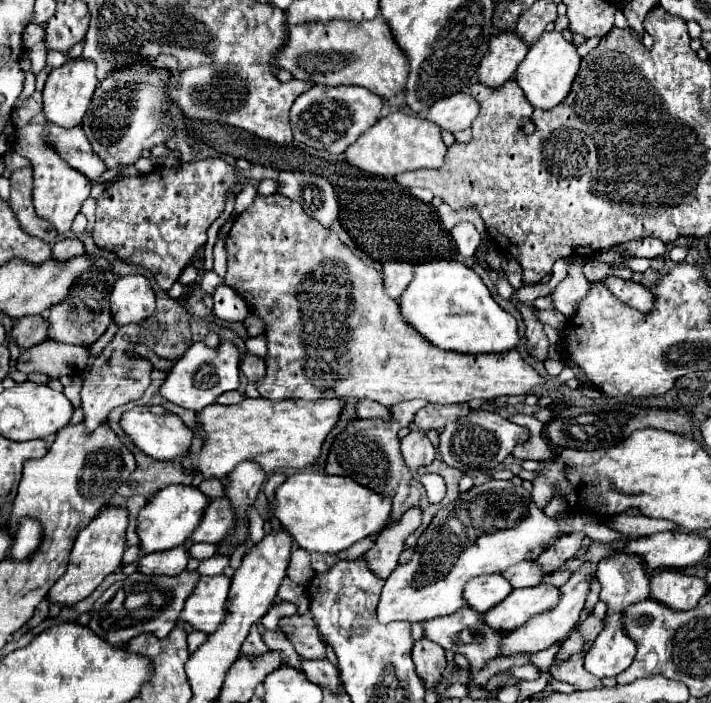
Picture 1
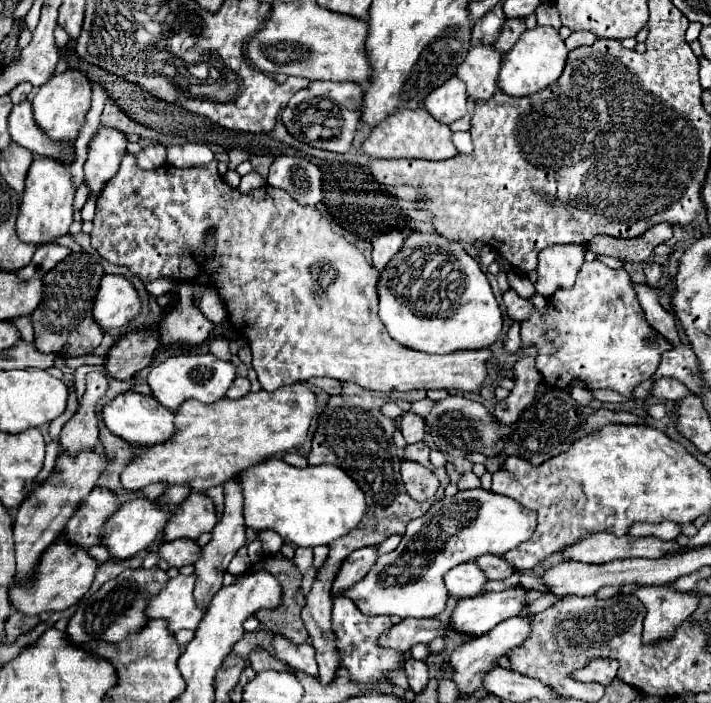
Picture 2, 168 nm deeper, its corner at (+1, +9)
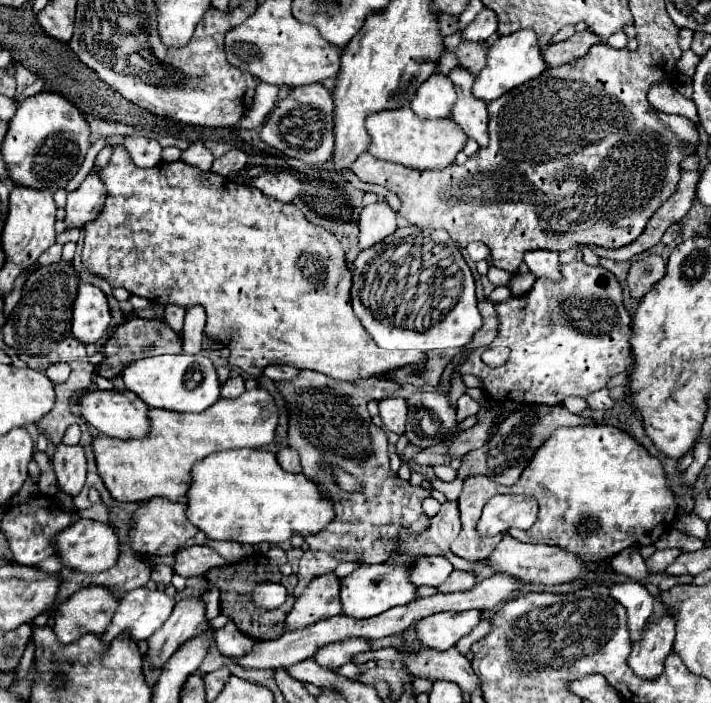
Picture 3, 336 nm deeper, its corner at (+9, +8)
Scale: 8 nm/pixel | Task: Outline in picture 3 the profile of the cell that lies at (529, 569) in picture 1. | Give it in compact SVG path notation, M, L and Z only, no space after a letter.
M453 571L445 583L437 587L439 593L455 593L455 591L467 591L475 585L475 577L467 571Z

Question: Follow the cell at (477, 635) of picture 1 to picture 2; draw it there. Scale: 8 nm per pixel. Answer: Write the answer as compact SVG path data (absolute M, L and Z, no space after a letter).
M437 618L423 620L401 620L395 622L391 632L383 636L383 646L395 648L399 652L409 652L419 642L431 642L433 638L445 636L445 624Z

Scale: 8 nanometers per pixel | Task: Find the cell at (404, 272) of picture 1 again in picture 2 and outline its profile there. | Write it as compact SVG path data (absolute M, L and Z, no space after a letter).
M391 232L387 236L379 236L379 242L373 242L373 266L383 272L393 256L403 248L405 236L401 232Z

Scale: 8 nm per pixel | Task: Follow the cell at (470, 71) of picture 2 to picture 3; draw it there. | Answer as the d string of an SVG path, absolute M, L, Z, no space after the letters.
M455 67L449 77L457 91L457 101L453 105L451 119L467 133L467 137L475 139L479 147L487 147L487 103L479 101L477 97L471 97L471 81L475 81L475 75L463 73L463 69Z

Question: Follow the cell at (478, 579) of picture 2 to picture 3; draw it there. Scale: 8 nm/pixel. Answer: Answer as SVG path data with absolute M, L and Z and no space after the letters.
M423 555L417 557L409 567L409 581L417 587L437 587L443 581L447 581L449 573L453 571L453 565L439 555Z

